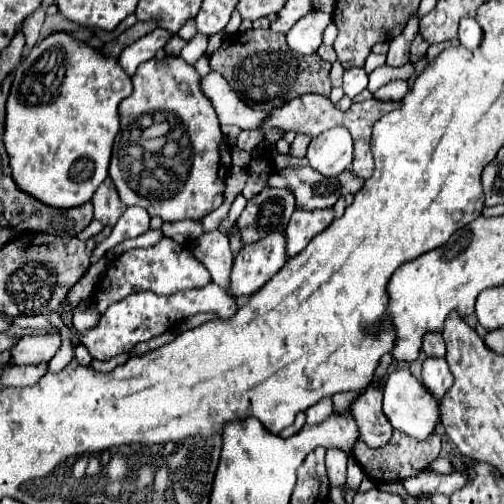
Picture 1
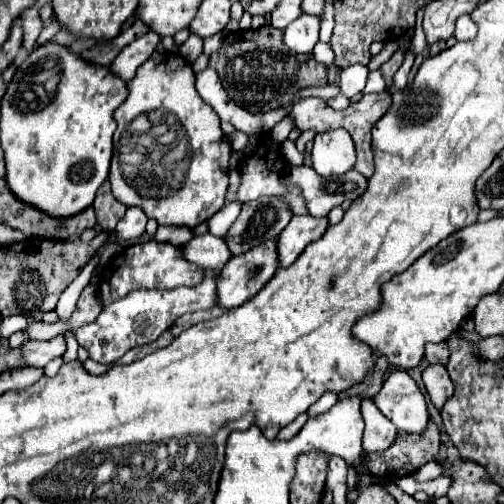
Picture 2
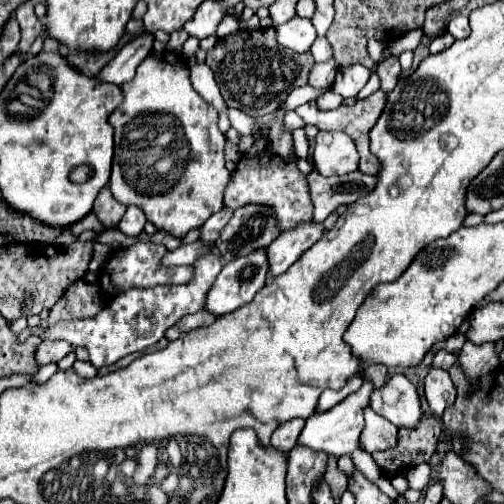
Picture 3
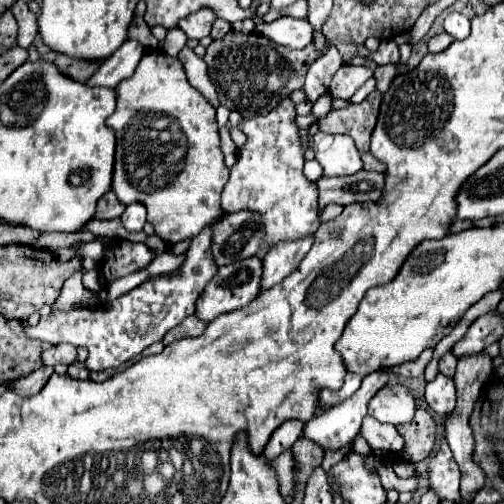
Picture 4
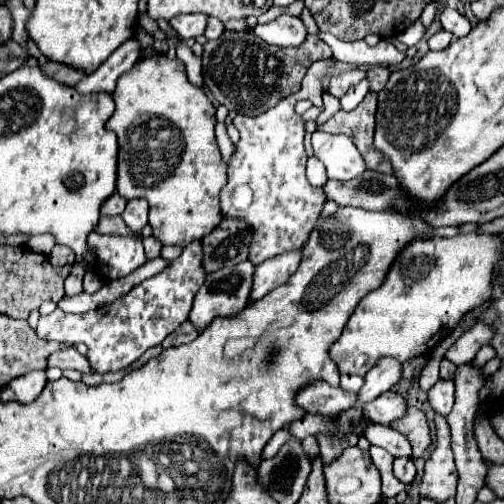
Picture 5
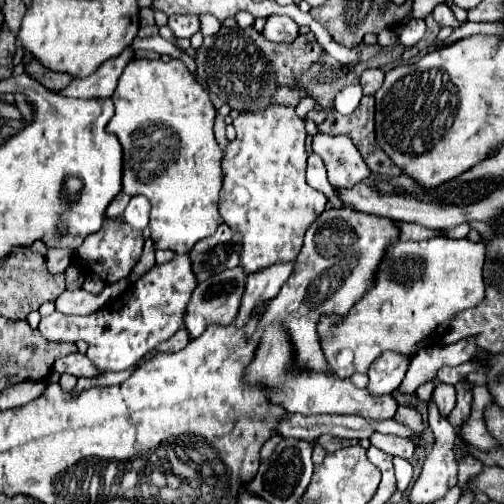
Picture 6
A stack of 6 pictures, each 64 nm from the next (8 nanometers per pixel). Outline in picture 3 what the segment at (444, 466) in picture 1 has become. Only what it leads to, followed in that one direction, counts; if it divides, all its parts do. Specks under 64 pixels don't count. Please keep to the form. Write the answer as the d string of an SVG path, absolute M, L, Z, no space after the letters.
M420 464L416 468L412 468L412 472L408 472L408 482L410 482L410 488L412 490L422 490L428 486L430 482L430 476L432 476L432 466L430 464Z

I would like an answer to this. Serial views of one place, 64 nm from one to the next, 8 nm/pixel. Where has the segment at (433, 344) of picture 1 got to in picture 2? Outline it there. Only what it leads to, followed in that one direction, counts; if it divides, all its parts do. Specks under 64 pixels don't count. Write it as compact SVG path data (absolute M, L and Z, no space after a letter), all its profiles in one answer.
M440 342L440 344L426 344L426 360L430 364L434 364L434 362L446 364L448 362L448 346L444 342Z

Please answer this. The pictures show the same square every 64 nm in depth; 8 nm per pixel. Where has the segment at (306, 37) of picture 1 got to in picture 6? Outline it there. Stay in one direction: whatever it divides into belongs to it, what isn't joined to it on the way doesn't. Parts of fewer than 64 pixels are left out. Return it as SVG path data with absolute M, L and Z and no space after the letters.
M270 16L262 34L266 40L278 42L278 44L292 44L296 40L296 36L300 34L300 28L288 16Z

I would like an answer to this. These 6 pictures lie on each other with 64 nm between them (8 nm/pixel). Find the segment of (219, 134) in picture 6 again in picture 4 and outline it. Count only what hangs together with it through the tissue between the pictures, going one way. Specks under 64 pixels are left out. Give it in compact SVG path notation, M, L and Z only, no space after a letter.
M220 128L220 138L222 138L222 152L224 152L224 158L226 158L226 166L232 168L232 166L236 164L238 148L236 148L236 144L234 144L232 138L230 138L228 128Z

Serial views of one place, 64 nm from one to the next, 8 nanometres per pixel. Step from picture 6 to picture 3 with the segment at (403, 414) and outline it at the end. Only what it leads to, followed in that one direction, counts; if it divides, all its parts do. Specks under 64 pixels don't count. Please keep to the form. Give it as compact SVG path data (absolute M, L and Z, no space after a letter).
M424 416L418 428L404 428L402 440L394 448L374 454L380 472L384 476L396 476L422 462L430 462L436 452L440 432L440 424L430 416Z

